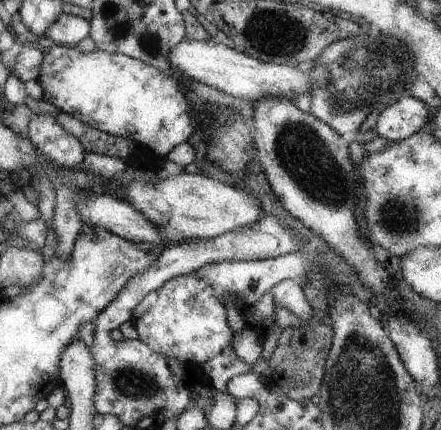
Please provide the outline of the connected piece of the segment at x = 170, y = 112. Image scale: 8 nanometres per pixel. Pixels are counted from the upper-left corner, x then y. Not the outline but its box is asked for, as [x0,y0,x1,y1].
[39,45,195,156]

